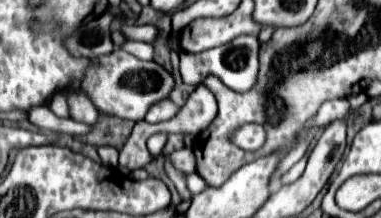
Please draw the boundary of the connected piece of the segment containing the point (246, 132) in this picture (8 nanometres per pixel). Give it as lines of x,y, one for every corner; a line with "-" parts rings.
249,123
249,125
243,125
235,135
233,135
233,141
237,147
245,149
245,151
257,151
259,147
263,147
265,143
265,129
261,125
255,125
255,123

